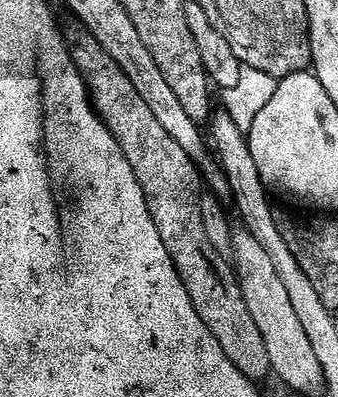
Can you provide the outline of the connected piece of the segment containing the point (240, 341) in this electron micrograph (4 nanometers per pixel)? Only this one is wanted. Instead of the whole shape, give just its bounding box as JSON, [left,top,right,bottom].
[64,26,271,381]

